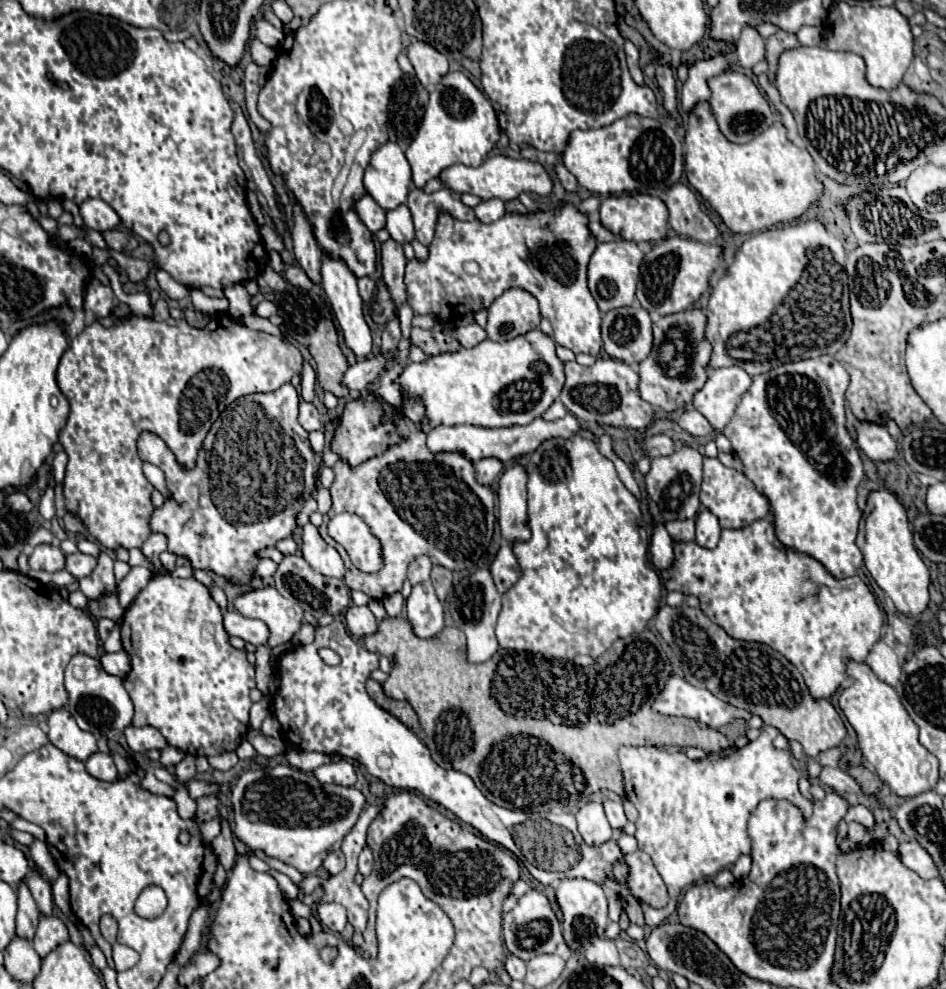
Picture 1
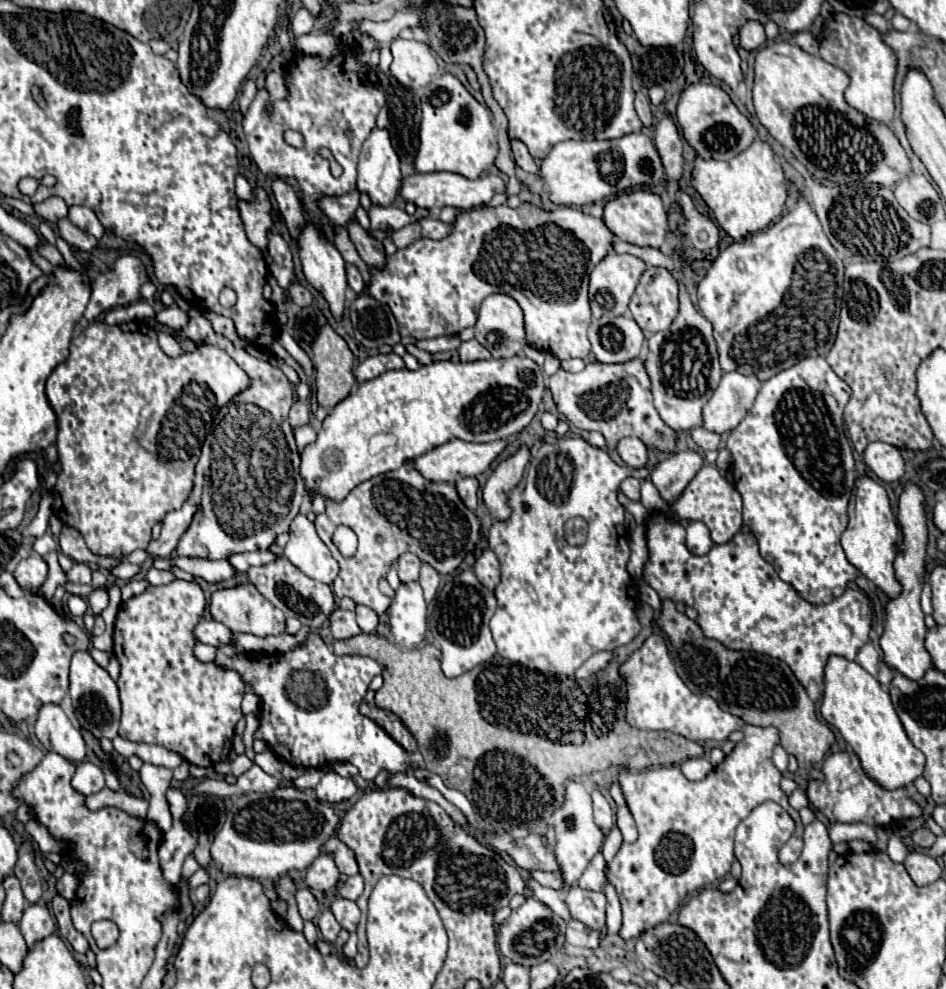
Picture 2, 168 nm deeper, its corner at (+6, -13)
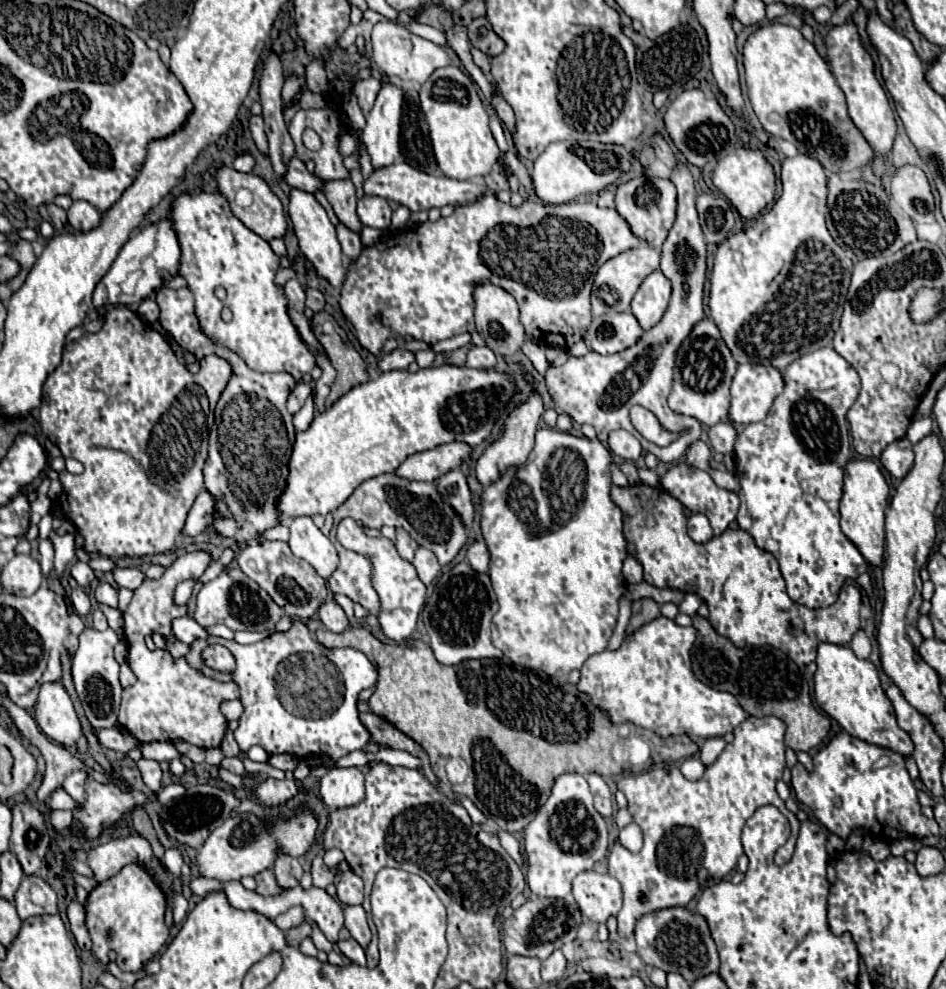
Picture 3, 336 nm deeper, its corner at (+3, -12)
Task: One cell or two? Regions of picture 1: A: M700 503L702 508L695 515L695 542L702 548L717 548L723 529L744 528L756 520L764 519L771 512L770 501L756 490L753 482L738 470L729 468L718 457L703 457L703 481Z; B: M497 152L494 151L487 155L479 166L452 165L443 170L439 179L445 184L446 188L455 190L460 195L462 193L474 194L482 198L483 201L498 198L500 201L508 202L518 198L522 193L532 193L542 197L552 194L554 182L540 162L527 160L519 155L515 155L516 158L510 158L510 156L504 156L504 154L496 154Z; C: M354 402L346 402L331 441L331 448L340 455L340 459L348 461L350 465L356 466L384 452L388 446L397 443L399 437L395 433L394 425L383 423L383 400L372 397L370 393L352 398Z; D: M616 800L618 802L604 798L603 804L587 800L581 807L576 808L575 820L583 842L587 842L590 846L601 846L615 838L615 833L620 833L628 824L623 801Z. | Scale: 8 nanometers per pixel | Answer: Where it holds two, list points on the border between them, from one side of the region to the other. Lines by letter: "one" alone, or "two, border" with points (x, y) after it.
A: two, border (702, 508), (706, 508), (717, 519), (722, 529)
B: one
C: one
D: two, border (603, 804), (606, 819), (614, 833)

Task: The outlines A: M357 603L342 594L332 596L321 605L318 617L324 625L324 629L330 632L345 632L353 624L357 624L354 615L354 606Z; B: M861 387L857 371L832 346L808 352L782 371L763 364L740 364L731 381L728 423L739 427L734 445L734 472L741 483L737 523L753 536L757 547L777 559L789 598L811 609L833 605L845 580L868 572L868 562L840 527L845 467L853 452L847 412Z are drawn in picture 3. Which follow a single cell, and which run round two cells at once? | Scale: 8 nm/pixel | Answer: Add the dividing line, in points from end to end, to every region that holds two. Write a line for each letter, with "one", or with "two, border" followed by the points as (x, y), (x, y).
A: two, border (332, 596), (342, 610), (352, 624)
B: two, border (782, 371), (782, 389), (772, 400), (764, 417), (759, 421), (738, 426)

